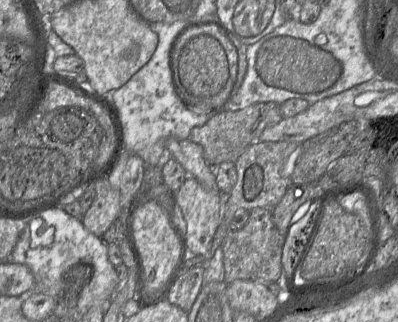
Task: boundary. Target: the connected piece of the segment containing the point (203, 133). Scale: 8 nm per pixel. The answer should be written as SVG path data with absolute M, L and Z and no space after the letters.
M274 102L255 103L237 110L220 110L203 125L194 127L189 139L200 145L209 165L216 167L223 162L234 162L252 143L259 140L261 133L282 120L279 104Z

